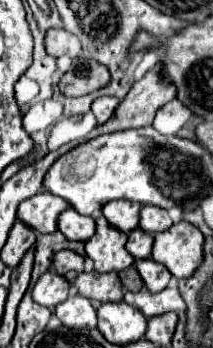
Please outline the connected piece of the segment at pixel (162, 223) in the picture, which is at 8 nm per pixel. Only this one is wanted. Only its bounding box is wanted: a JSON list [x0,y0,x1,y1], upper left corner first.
[140,206,172,234]

